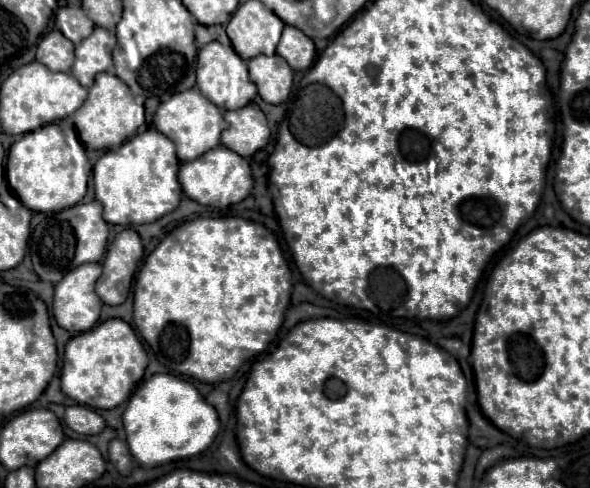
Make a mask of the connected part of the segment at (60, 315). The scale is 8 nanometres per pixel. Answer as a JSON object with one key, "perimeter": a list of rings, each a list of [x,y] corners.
{"perimeter":[[[83,264],[55,284],[53,316],[61,328],[83,332],[95,326],[103,306],[95,294],[95,282],[101,272],[101,264]]]}

